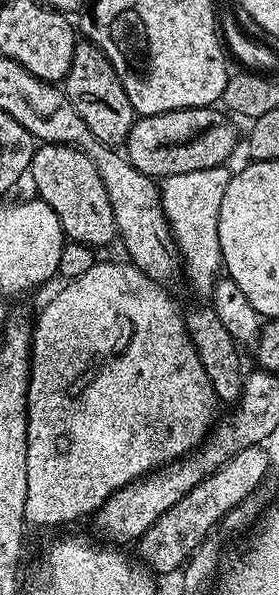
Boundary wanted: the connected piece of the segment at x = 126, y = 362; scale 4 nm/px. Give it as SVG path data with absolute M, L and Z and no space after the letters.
M103 260L96 261L93 268L89 268L89 272L85 272L85 276L77 276L70 279L66 283L67 286L64 290L59 290L51 298L51 303L44 308L39 314L39 319L34 319L33 329L31 332L31 383L29 384L29 392L27 393L27 471L29 472L29 492L27 493L27 518L33 520L39 513L42 512L47 517L47 522L51 526L59 526L62 522L75 522L78 518L94 515L95 511L100 510L105 504L105 500L109 500L109 496L113 496L113 492L117 492L123 486L123 480L125 480L125 486L128 486L130 482L136 482L144 474L151 473L152 470L158 469L160 466L166 465L168 462L174 459L178 449L182 449L185 452L190 451L192 448L198 447L200 443L204 441L204 432L210 431L213 426L213 420L207 417L207 414L214 419L217 414L217 399L213 384L210 383L209 376L203 377L205 368L200 369L201 360L195 362L197 354L197 348L194 347L190 340L190 336L187 334L186 324L184 322L184 311L179 311L179 306L173 299L167 295L168 288L166 285L160 284L158 281L152 279L145 272L138 269L138 267L131 264L127 260L122 262L103 262Z

